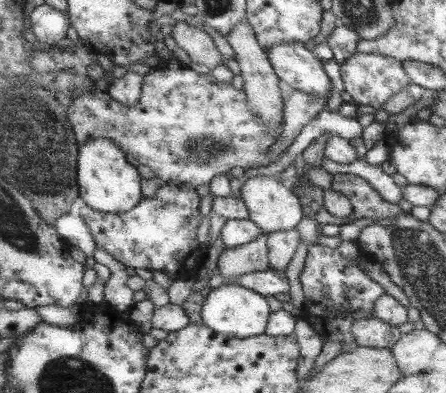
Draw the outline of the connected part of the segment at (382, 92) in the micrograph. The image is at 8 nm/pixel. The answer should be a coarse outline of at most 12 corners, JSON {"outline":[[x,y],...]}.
{"outline":[[354,54],[340,65],[357,105],[381,109],[411,84],[402,61]]}

